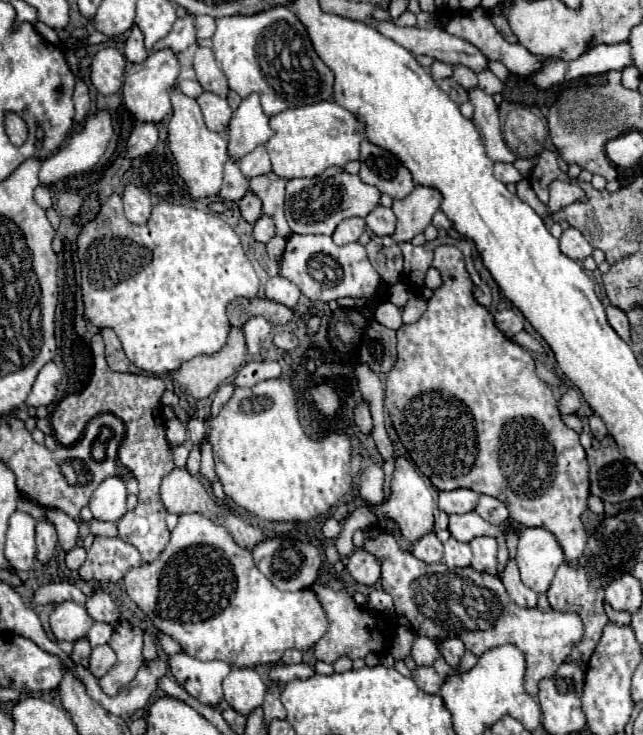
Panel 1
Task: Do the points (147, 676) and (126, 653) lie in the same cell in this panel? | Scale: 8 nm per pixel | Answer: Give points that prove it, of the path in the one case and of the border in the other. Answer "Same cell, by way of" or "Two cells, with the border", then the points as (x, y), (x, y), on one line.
Two cells, with the border (98, 679), (99, 686), (105, 694), (116, 696), (135, 678), (139, 668), (143, 665)

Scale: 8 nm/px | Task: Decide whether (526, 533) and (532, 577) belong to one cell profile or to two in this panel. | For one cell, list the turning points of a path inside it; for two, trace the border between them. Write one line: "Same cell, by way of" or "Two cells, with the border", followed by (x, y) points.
Same cell, by way of (531, 555)

